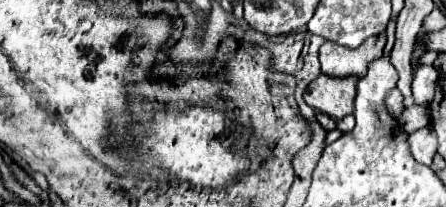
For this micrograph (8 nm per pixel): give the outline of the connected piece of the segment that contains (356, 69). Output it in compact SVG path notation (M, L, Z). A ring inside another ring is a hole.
M370 37L358 49L342 47L338 43L326 41L320 47L320 67L328 77L358 77L366 75L368 63L382 57L386 45L386 37Z

